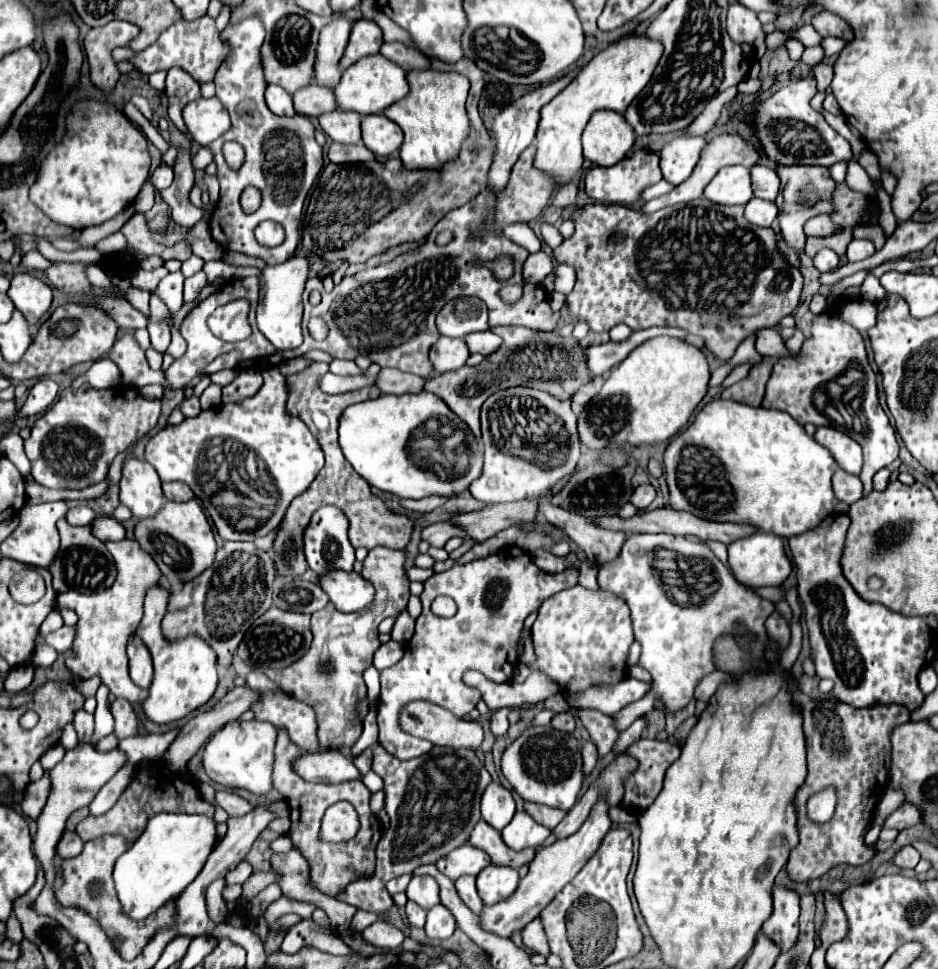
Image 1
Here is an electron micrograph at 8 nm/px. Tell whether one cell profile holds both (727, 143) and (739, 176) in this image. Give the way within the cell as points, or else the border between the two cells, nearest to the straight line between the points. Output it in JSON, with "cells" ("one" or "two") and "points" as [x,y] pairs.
{"cells":"two","points":[[702,197],[710,180],[722,168],[731,165],[742,165],[750,169]]}

